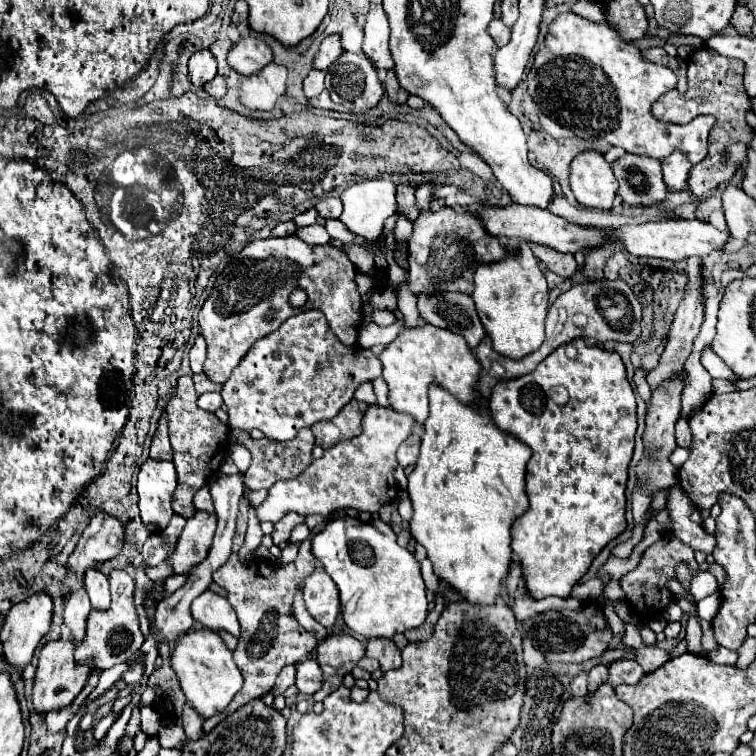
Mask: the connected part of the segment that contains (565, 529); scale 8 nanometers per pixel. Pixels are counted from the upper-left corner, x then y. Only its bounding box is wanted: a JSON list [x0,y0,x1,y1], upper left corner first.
[488,340,636,600]

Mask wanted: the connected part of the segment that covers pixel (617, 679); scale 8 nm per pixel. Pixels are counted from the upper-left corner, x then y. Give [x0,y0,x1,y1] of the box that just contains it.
[608,660,646,686]

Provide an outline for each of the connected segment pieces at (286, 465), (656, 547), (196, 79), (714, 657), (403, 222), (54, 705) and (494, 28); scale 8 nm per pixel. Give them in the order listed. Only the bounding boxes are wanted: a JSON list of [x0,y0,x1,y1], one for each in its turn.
[[230,428,314,490],[620,530,700,620],[188,50,216,88],[710,646,738,666],[394,214,412,240],[32,640,88,714],[488,20,510,48]]

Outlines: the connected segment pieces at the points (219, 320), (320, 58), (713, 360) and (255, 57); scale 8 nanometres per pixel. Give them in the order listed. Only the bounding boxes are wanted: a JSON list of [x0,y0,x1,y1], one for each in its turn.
[[198,236,362,384],[314,34,342,70],[702,346,740,382],[228,38,272,76]]

